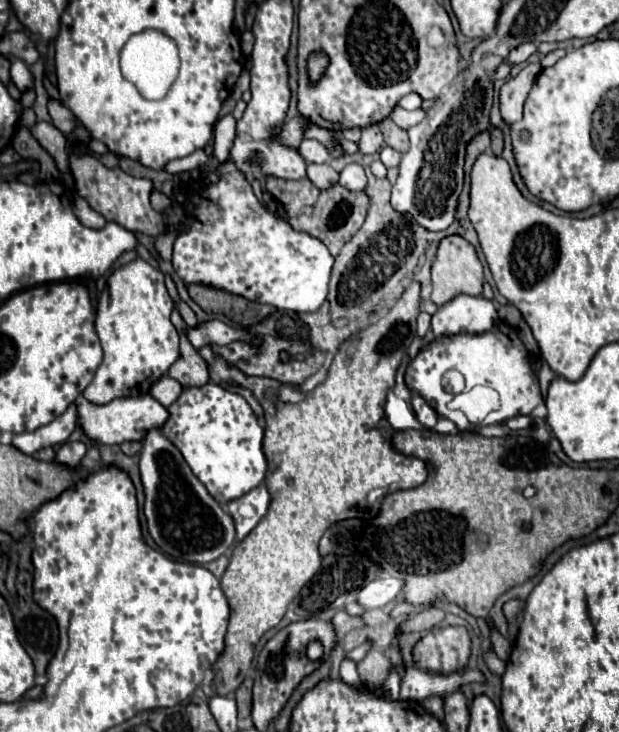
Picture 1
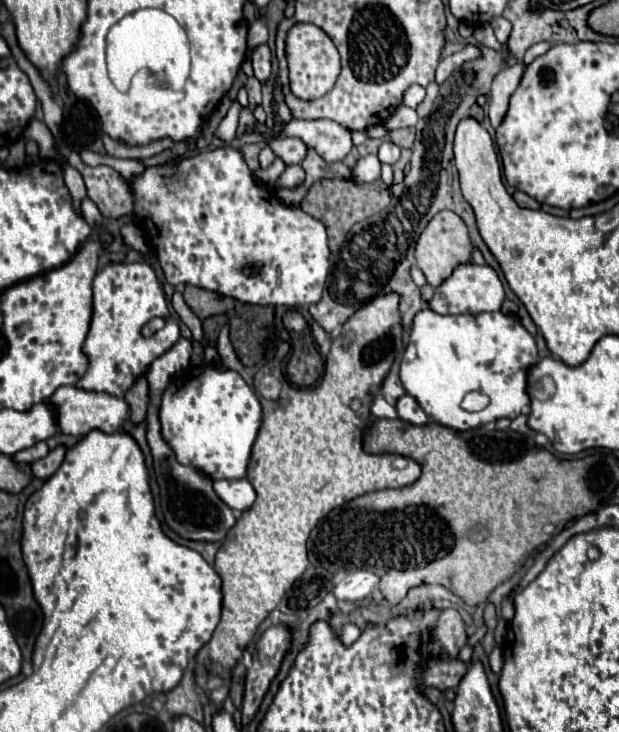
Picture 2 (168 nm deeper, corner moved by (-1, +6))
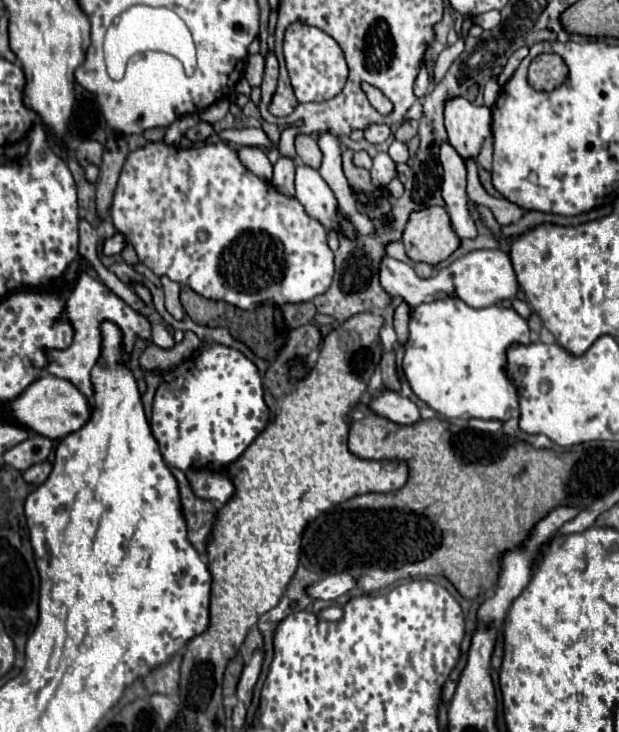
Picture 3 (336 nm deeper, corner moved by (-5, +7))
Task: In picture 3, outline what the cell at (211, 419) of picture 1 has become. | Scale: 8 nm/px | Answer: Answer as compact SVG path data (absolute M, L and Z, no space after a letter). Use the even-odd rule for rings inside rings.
M203 344L201 350L195 360L187 360L163 374L153 402L153 436L163 460L179 470L233 464L269 420L255 364L227 346Z

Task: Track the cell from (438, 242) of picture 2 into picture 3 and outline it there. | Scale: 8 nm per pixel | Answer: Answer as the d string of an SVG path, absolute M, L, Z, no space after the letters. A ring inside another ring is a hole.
M433 206L409 218L403 246L413 262L425 262L429 266L437 266L461 246L461 240L451 226L447 210Z

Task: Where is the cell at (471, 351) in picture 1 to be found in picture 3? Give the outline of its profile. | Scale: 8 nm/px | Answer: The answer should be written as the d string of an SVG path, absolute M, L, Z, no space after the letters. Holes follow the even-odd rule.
M445 298L429 304L421 304L411 310L409 340L405 344L403 370L413 394L423 400L429 408L445 418L481 418L481 420L501 420L511 418L509 410L519 408L519 392L515 382L507 376L507 350L513 344L529 344L531 332L527 320L521 318L513 308L489 306L471 308L461 298Z

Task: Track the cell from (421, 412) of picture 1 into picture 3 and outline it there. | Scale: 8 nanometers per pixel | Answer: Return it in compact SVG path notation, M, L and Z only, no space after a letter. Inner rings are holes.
M381 390L371 398L371 410L377 414L397 422L397 424L415 424L421 420L419 416L419 406L411 402L409 398L401 396L399 392L391 390Z

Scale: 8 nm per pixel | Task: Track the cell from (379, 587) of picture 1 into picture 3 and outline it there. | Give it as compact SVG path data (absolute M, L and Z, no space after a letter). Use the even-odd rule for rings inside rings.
M331 574L323 578L321 582L313 584L309 588L309 594L321 600L337 600L339 596L347 594L355 586L357 586L357 580L351 574Z

